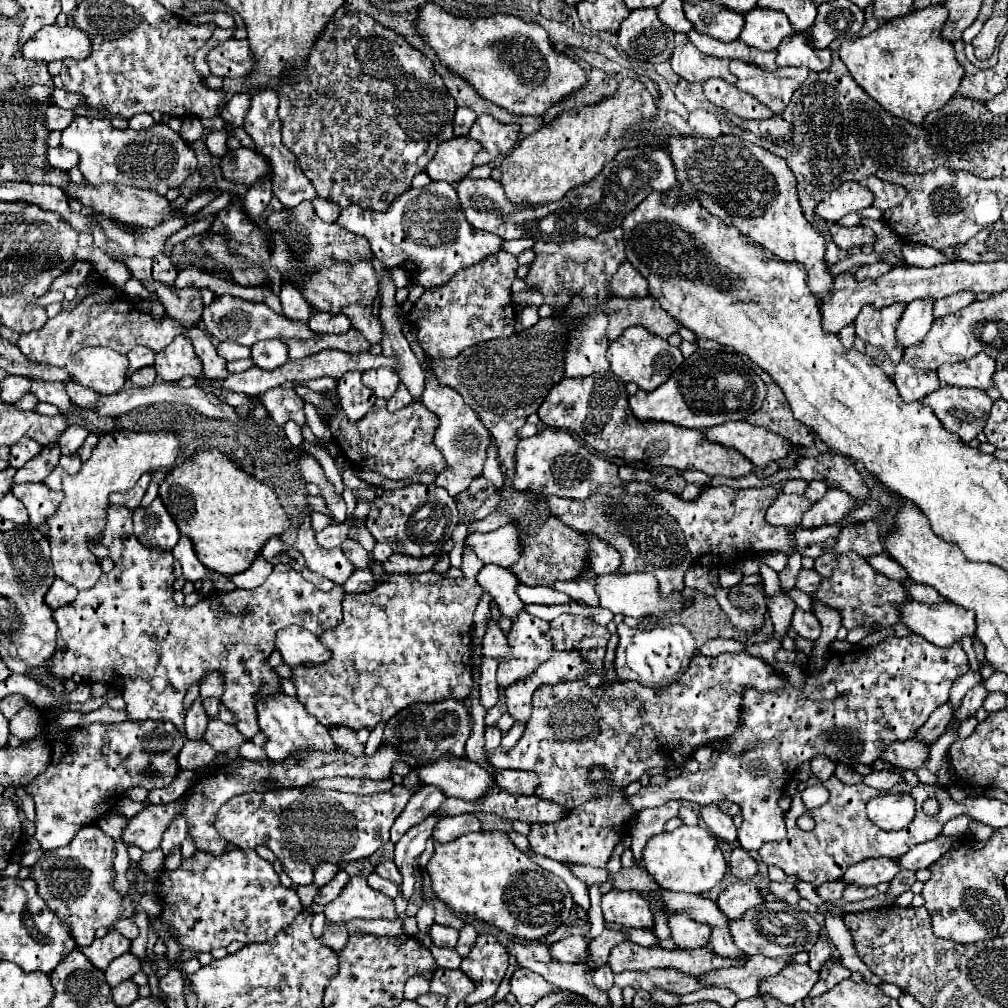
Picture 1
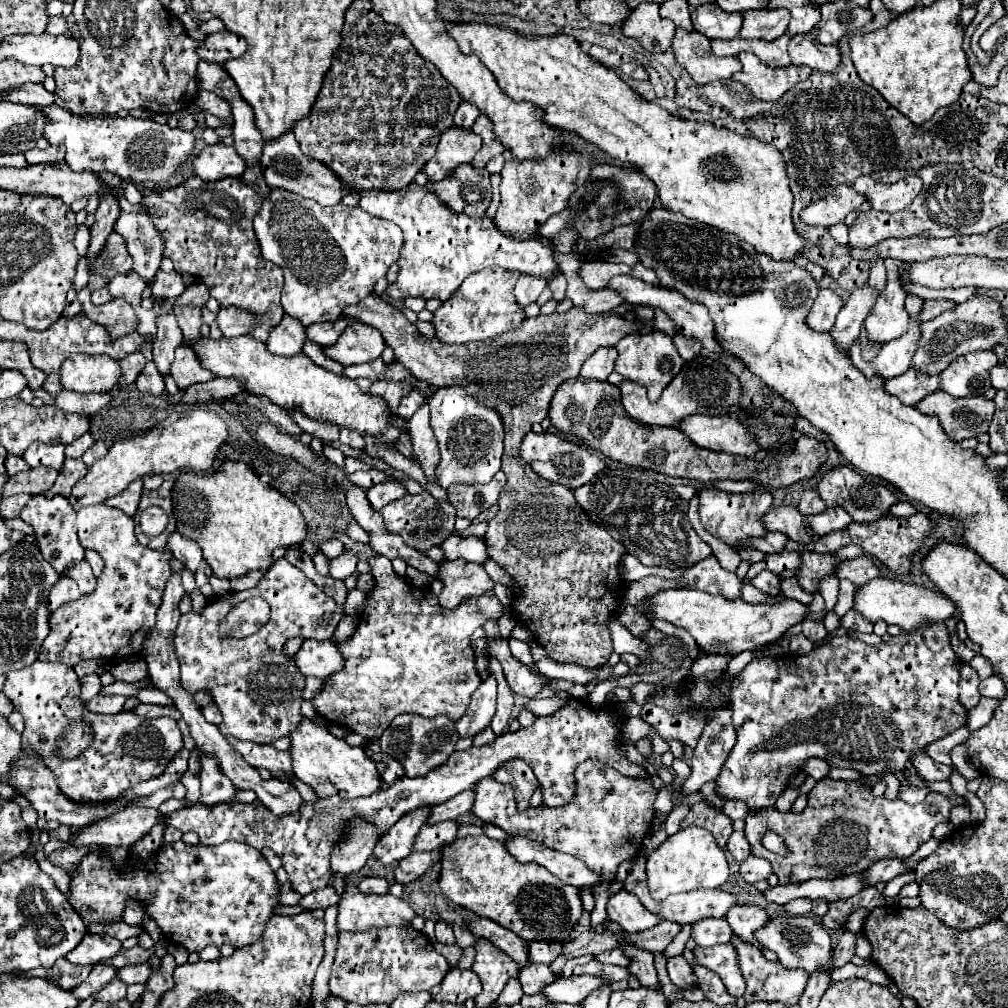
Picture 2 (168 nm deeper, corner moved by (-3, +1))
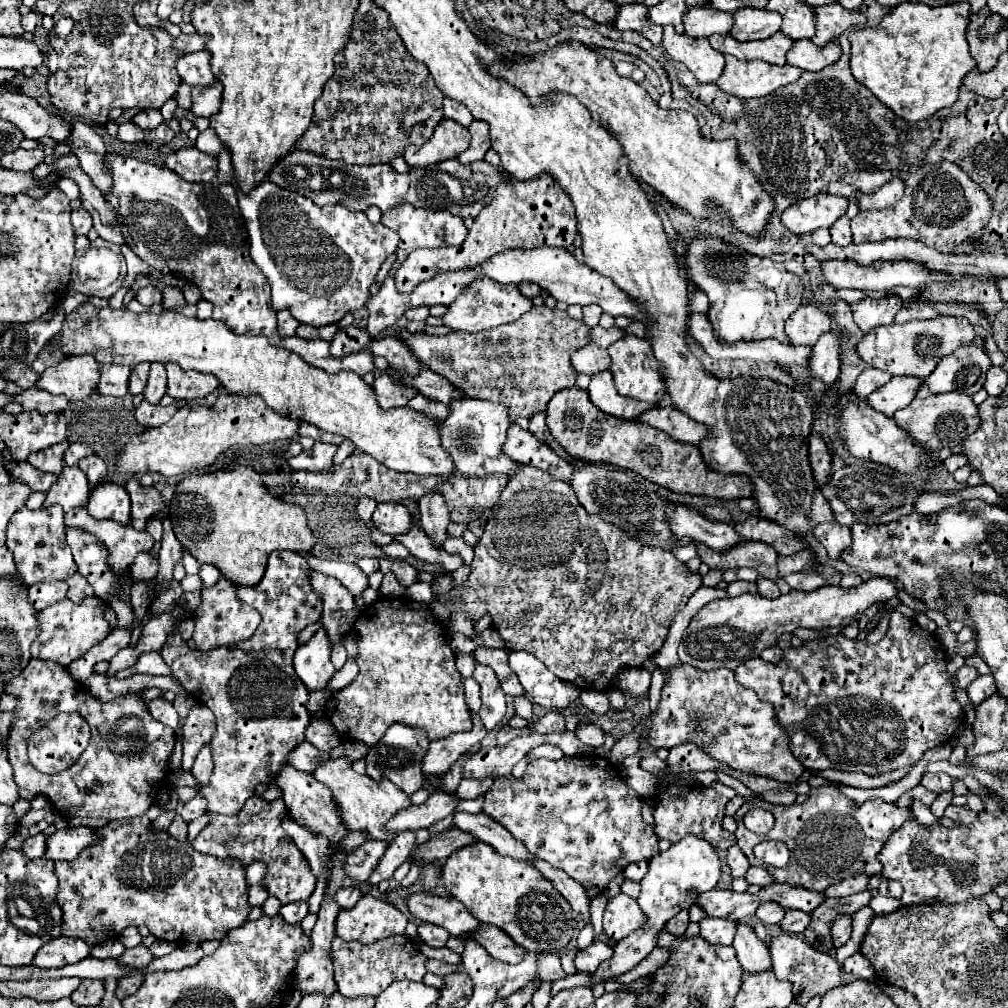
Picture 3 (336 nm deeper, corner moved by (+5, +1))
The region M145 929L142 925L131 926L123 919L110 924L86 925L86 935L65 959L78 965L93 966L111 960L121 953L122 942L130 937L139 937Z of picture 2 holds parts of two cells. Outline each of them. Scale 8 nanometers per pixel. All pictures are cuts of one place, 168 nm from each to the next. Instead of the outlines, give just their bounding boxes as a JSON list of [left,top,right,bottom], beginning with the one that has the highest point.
[[86,919,144,942],[65,932,122,966]]

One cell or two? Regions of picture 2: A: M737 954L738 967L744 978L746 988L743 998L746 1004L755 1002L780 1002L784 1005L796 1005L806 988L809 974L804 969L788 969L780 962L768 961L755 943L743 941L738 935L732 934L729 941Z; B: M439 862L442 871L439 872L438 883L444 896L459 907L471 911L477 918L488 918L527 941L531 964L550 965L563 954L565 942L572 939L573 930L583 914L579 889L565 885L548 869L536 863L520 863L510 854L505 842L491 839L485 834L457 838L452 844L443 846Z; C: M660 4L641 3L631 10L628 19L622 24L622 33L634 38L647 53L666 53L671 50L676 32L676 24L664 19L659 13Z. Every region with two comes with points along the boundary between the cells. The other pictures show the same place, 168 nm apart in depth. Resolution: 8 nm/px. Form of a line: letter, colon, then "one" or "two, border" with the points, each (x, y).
A: one
B: two, border (565, 941), (532, 940), (529, 943)
C: one

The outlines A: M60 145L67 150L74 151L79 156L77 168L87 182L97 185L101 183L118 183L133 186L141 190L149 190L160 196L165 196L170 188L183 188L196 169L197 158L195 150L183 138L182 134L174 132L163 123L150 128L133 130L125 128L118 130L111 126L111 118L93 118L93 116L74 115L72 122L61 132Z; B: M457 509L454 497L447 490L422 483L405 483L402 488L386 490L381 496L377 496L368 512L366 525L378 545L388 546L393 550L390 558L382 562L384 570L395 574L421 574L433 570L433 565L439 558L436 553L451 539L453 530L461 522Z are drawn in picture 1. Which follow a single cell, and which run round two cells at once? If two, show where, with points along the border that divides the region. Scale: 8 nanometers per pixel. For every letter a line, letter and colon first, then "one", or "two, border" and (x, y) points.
A: one
B: two, border (393, 553), (400, 552), (413, 557), (435, 554)

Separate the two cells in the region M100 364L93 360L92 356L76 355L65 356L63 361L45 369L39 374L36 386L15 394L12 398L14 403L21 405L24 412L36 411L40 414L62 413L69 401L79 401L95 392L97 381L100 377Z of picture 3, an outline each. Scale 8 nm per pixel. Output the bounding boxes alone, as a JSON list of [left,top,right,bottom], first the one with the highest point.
[[35,356,100,401],[14,387,68,414]]

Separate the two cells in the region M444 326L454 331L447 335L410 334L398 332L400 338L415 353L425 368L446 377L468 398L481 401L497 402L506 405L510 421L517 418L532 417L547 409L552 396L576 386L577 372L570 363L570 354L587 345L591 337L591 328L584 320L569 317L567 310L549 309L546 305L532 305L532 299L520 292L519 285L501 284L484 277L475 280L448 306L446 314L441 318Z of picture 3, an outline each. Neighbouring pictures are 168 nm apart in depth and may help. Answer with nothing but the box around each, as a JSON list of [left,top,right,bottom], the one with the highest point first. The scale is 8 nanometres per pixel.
[[441,277,532,333],[398,306,591,421]]

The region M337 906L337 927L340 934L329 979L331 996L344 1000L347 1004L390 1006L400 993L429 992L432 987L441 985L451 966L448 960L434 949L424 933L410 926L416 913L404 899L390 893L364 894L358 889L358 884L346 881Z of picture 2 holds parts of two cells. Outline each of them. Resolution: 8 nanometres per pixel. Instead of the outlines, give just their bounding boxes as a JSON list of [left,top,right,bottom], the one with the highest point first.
[[337,882,416,931],[329,926,449,1006]]

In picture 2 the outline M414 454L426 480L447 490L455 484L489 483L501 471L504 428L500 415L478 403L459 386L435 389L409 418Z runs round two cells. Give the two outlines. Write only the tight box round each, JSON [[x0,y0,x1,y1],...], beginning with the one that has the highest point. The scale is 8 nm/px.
[[428,386,505,490],[408,396,441,484]]

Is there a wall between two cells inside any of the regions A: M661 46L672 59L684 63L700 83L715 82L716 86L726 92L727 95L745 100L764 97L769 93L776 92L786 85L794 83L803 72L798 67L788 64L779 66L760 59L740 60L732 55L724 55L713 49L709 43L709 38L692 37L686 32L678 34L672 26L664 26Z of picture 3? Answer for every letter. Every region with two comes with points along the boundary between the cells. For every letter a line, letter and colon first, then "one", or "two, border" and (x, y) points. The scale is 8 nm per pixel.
A: two, border (725, 55), (724, 66), (715, 81)

